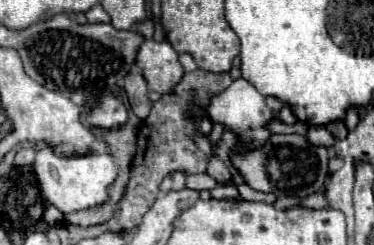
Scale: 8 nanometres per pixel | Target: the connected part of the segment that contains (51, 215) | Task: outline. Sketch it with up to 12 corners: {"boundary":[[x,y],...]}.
{"boundary":[[53,205],[45,207],[42,219],[50,226],[64,222],[64,215]]}

